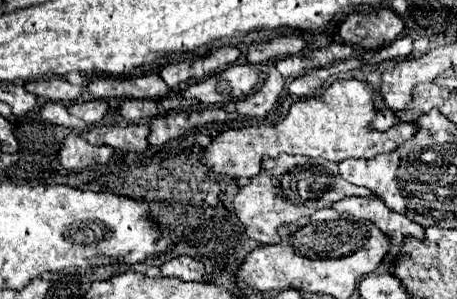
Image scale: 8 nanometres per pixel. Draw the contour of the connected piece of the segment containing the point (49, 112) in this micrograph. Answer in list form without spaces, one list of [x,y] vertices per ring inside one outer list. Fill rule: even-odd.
[[[46,103],[46,105],[42,105],[40,115],[42,115],[48,123],[68,127],[68,129],[72,129],[72,131],[76,131],[76,133],[84,133],[84,131],[88,129],[88,125],[86,125],[82,119],[70,115],[68,109],[66,109],[64,105],[60,105],[60,103]]]

